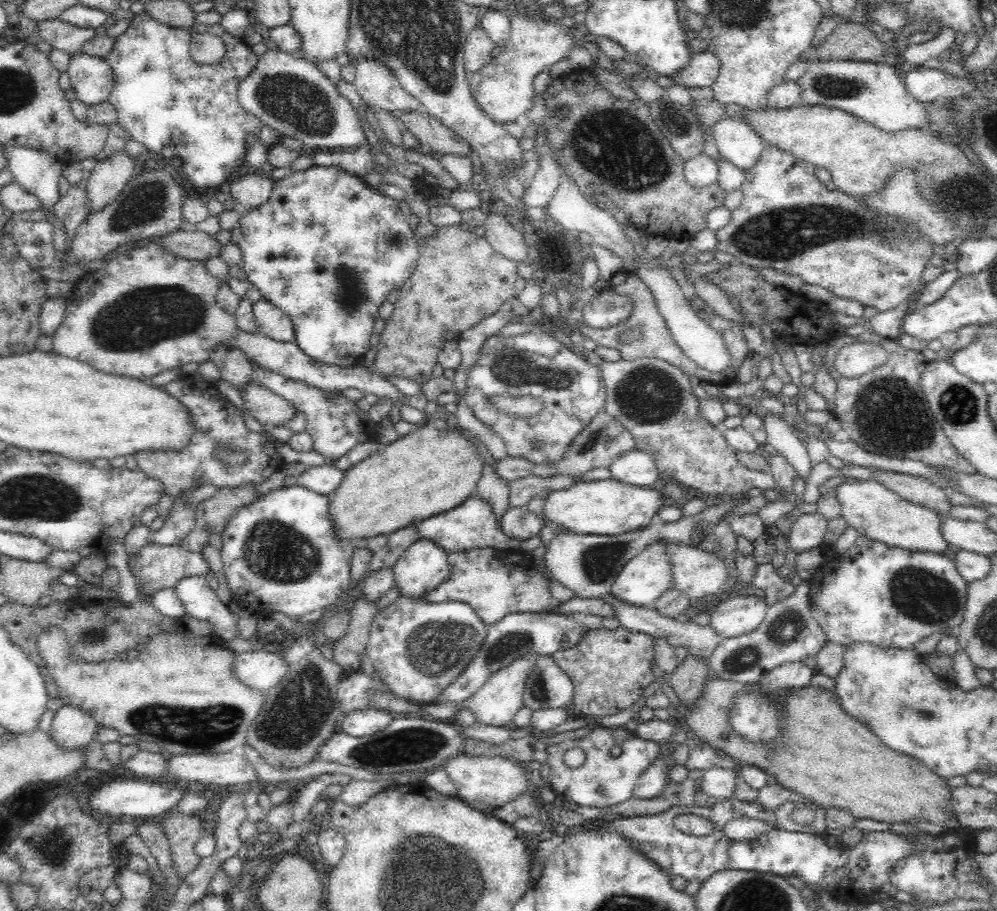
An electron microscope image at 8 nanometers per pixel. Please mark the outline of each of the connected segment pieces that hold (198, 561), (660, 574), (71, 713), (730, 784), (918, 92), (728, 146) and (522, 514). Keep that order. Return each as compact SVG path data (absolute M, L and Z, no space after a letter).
M148 539L146 544L135 552L135 555L127 560L130 572L136 579L136 589L144 599L150 600L153 595L164 588L175 588L178 580L185 576L202 575L209 572L206 558L200 552L189 551L182 545L160 545Z
M656 539L655 541L653 540L650 544L647 544L645 546L644 550L641 550L632 560L628 560L626 564L622 567L622 570L620 570L616 583L612 585L612 595L615 598L618 598L619 600L622 600L623 602L633 604L635 606L640 606L640 607L649 607L649 606L654 606L654 604L661 598L664 597L664 594L666 592L669 592L672 588L675 586L675 579L674 575L672 575L672 561L670 561L670 555L668 555L668 544L671 543L680 543L680 542L670 542L670 539Z
M65 704L59 707L53 716L49 733L56 745L64 749L86 747L94 736L96 720L82 708Z
M713 767L705 770L698 782L698 788L708 796L723 800L734 797L738 783L734 769Z
M934 68L912 69L903 83L908 94L920 103L954 100L974 90L968 81Z
M727 117L716 124L714 135L724 160L744 173L754 169L756 162L761 158L764 143L744 121Z
M527 505L509 506L499 518L499 527L508 538L524 540L539 533L542 519L528 511Z

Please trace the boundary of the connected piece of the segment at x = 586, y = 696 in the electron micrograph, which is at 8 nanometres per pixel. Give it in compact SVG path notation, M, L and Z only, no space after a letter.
M621 627L616 630L588 628L578 644L554 652L551 658L554 665L572 681L572 709L586 714L588 718L611 716L630 708L642 690L655 680L650 672L650 662L655 661L651 636Z

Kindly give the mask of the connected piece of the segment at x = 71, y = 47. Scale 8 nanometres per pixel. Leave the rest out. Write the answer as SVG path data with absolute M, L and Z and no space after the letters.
M59 18L38 22L37 30L40 31L42 40L71 57L81 50L84 43L96 36L93 28L80 28Z

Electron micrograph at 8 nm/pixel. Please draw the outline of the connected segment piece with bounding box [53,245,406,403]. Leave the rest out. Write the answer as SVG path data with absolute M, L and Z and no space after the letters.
M152 247L136 248L120 255L110 255L105 259L102 268L84 273L76 283L74 290L65 299L66 310L64 320L53 334L53 351L55 353L81 360L100 372L108 372L114 376L127 376L130 379L143 381L160 372L179 368L189 362L204 362L209 358L214 344L230 341L230 345L238 345L250 357L257 367L262 367L288 378L304 382L310 386L325 391L341 391L358 389L365 395L373 394L382 398L406 400L390 385L388 381L372 375L357 365L350 368L338 368L330 364L316 362L304 354L295 341L280 342L272 340L262 333L248 333L238 330L235 316L225 311L218 304L215 294L220 279L208 274L203 261L188 260L173 256L167 251L159 251Z

